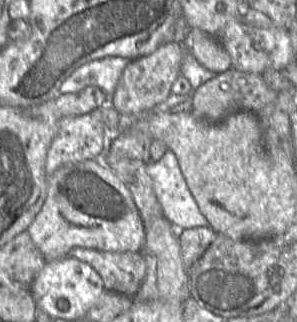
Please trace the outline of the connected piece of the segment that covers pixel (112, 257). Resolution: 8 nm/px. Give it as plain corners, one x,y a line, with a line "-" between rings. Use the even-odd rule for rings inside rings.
74,247
69,256
91,265
101,276
105,290
134,297
144,282
147,264
141,252
109,252

